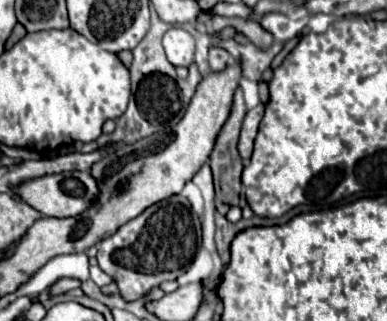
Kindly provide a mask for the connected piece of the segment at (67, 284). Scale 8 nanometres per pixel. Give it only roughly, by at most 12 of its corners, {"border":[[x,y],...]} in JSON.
{"border":[[66,277],[52,287],[52,293],[78,289],[82,281]]}

